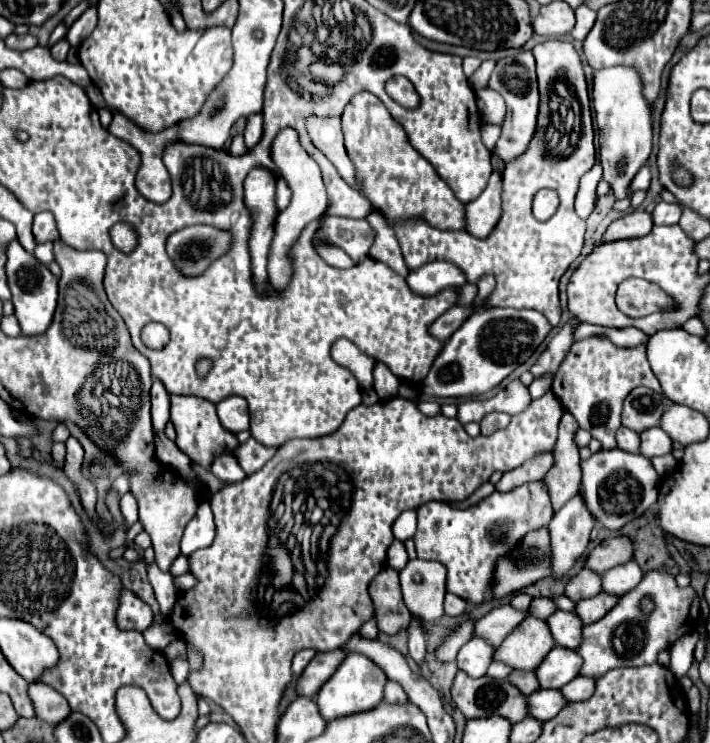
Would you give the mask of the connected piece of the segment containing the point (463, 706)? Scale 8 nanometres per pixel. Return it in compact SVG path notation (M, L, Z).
M459 671L453 685L451 685L451 699L457 705L457 709L467 717L467 719L479 719L479 717L507 717L513 725L523 721L527 717L527 707L525 707L525 695L521 695L511 683L507 681L495 681L489 677L479 677L473 679L467 673Z

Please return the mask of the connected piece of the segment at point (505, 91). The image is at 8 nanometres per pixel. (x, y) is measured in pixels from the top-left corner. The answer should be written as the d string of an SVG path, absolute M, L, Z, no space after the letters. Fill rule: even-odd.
M521 51L515 57L499 59L495 65L495 71L489 79L489 87L499 91L507 103L507 117L501 125L501 137L495 145L495 155L499 155L503 161L511 161L513 157L521 155L535 131L535 119L537 119L537 105L539 105L539 91L537 91L537 77L535 77L535 59L531 51Z

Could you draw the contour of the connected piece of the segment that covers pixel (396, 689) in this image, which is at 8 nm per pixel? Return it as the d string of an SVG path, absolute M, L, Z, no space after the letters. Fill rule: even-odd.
M387 681L387 689L385 689L385 701L387 703L405 703L407 695L403 691L403 687L395 681Z

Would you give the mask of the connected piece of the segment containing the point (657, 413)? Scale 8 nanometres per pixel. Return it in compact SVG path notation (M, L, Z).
M635 387L623 403L621 421L625 427L641 433L649 427L659 425L663 411L665 411L665 399L661 393L647 387Z

